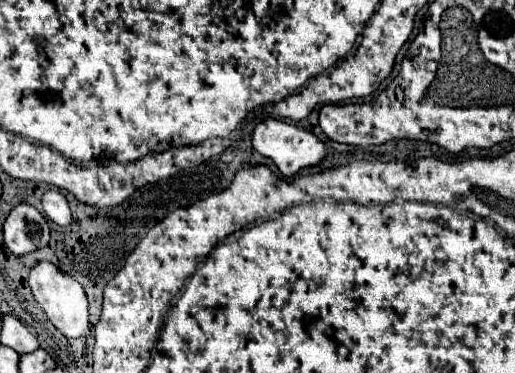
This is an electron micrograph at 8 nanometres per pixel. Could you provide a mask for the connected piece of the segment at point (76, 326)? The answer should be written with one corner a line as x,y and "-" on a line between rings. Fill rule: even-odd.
41,261
37,263
31,273
29,273
29,287
37,299
37,303
43,307
43,311
47,313
49,321
65,335
65,337
81,337
89,331
89,313
87,313
87,297
83,287
67,273
59,271
53,263
49,261

